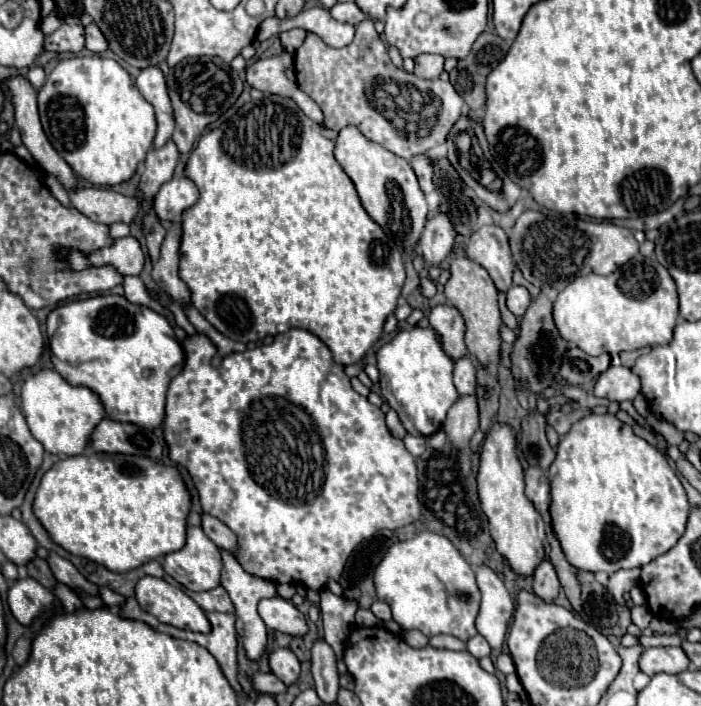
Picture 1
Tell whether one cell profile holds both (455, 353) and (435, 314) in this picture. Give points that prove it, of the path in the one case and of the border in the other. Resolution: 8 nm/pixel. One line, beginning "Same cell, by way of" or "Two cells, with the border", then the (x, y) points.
Same cell, by way of (448, 340)

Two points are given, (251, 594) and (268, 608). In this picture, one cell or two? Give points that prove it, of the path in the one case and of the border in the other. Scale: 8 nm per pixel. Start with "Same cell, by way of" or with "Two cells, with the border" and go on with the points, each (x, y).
Two cells, with the border (270, 631), (266, 627), (264, 621), (262, 621), (262, 617), (260, 617), (260, 614), (257, 610), (257, 606), (263, 598), (272, 598), (278, 596)

